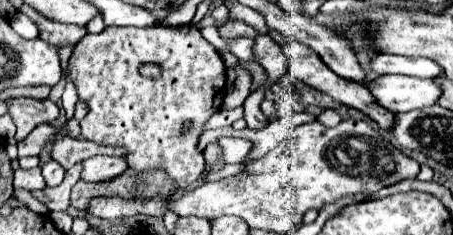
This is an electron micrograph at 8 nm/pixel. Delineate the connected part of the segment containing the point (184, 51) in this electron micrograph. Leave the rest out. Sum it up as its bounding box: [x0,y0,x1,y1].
[69,26,225,194]

